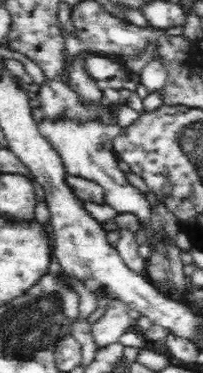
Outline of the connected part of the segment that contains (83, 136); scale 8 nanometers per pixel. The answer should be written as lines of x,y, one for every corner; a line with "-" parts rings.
42,120
39,124
39,130
41,131
41,135
43,135
43,137
47,138
47,140
49,140
49,142
51,142
51,144
53,144
53,147
55,147
55,150
57,150
59,153
60,153
60,156
62,157
62,163
64,164
64,169
66,171
68,171
69,173
72,173
73,175
81,175
83,177
86,177
87,179
92,179
93,181
95,181
95,183
98,183
102,188
103,188
103,201
105,201
108,205
112,206
118,213
120,212
134,212
137,216
138,216
138,219
139,219
139,222
144,222
144,225
146,226
147,230
148,230
148,235
147,235
147,242
148,242
148,237
150,236
150,229
148,229
148,221
147,221
147,215
149,214
149,201
145,198
146,197
146,194
144,194
143,192
140,192
139,189
137,189
137,187
134,187
133,185
131,185
131,183
129,183
129,181
127,180
127,177
125,176
125,172
123,172
119,166
117,165
117,160
116,160
116,157
117,157
117,151
115,150
115,140
117,138
117,135
120,135
123,133
123,129
122,127
120,127
118,124
116,123
113,123
113,124
99,124
97,122
91,122
91,123
86,123
84,125
82,124
77,124
77,122
57,122
57,123
51,123
51,122
47,122
47,120

